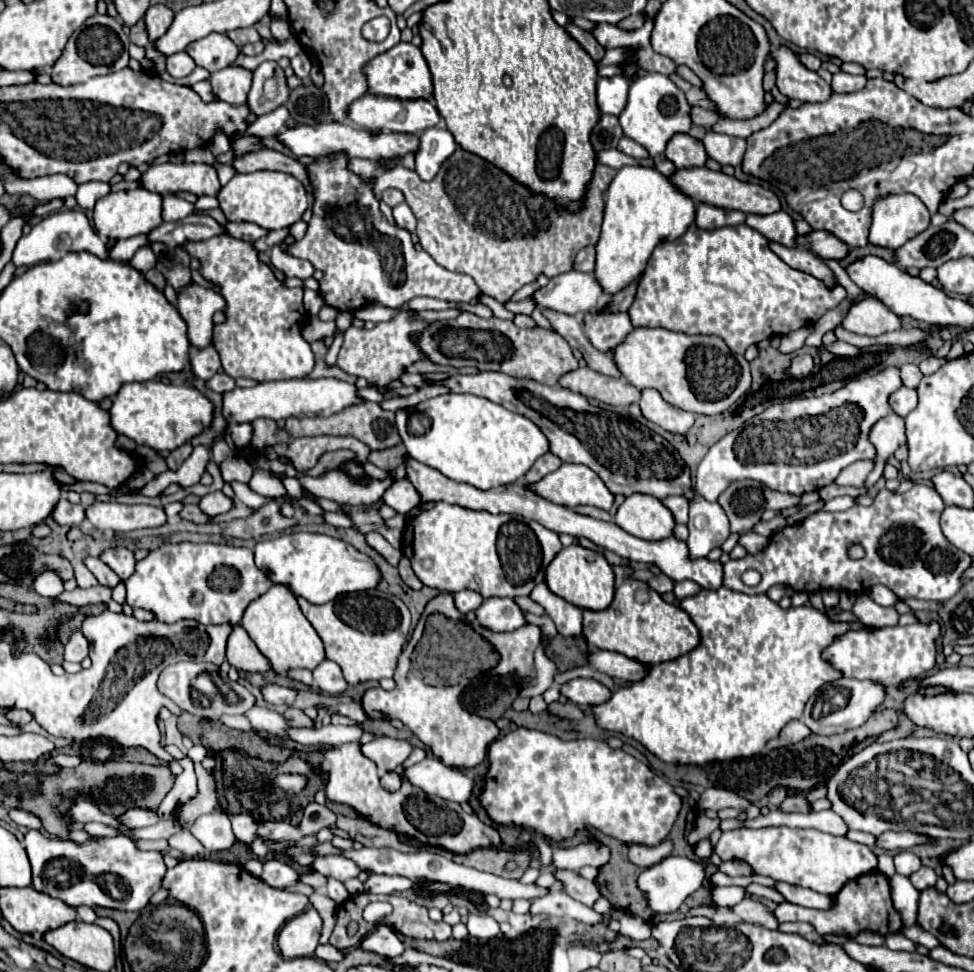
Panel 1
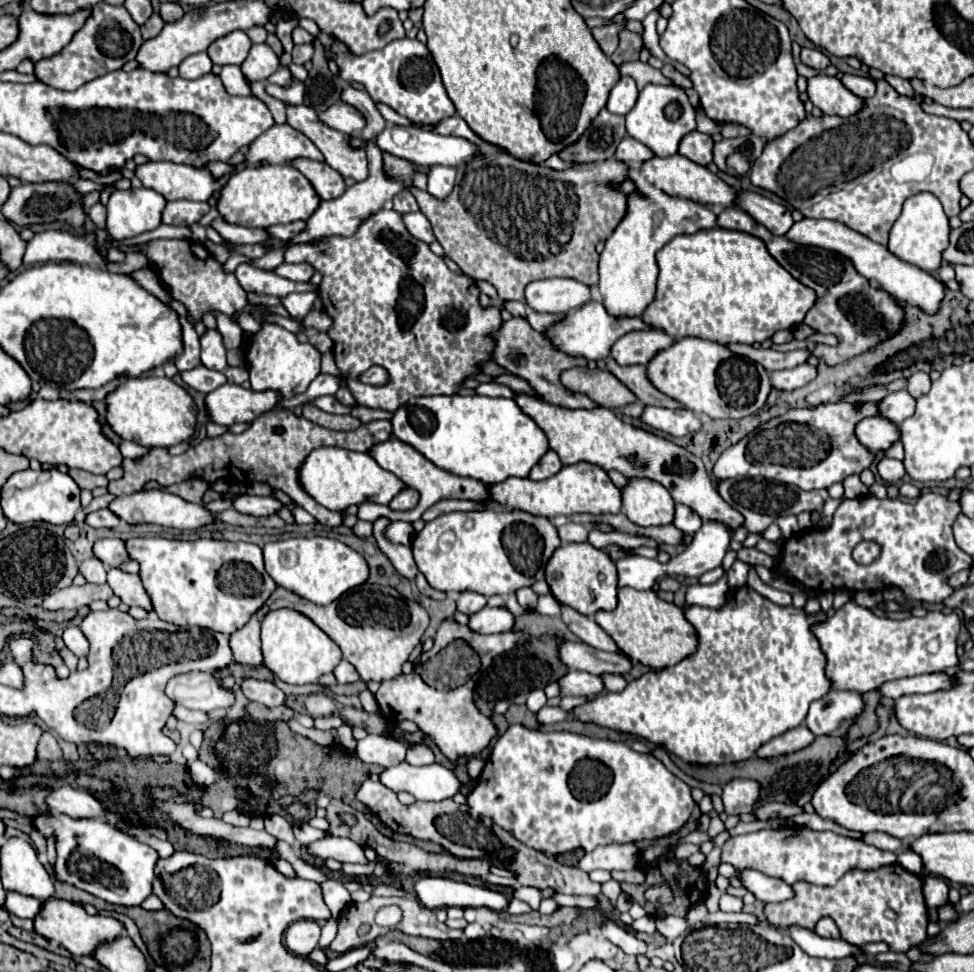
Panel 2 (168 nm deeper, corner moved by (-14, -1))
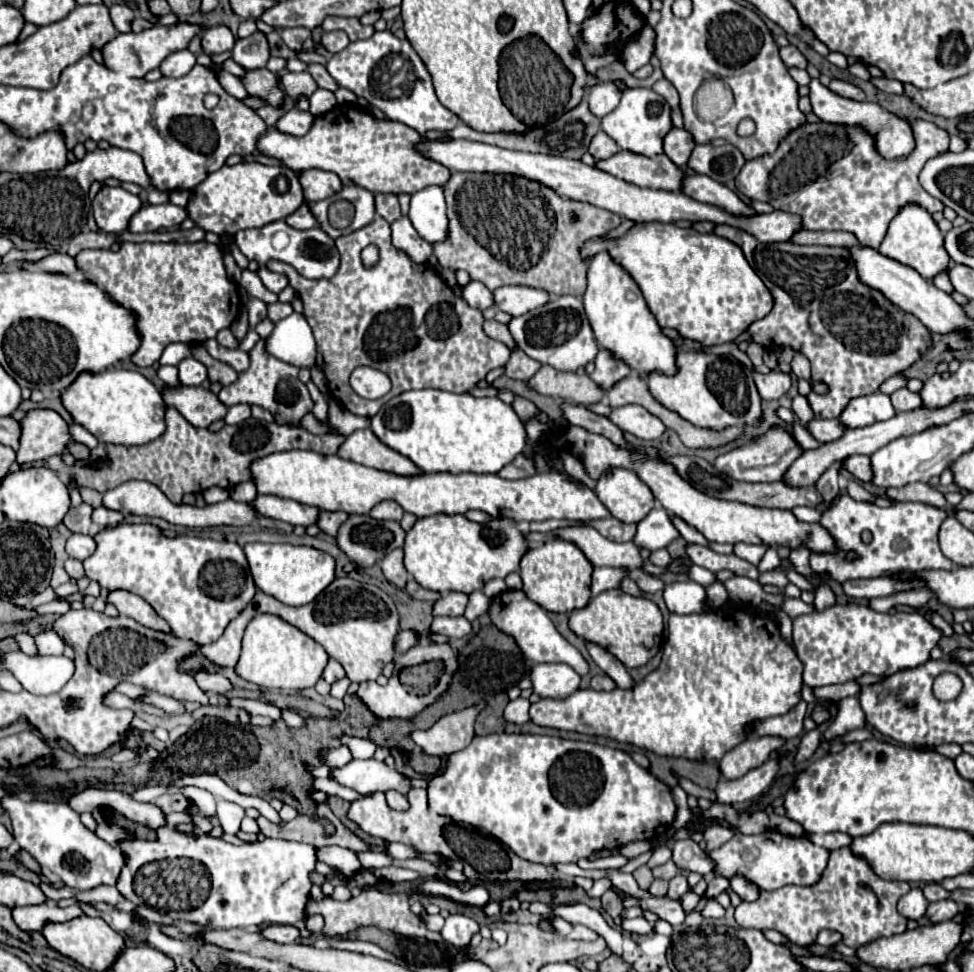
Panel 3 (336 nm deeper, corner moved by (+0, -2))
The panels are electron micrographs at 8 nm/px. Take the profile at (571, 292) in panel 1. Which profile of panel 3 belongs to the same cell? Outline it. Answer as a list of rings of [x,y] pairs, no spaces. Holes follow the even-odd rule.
[[[502,286],[494,290],[494,302],[496,308],[508,312],[510,316],[522,316],[542,304],[548,304],[550,294],[530,286]]]

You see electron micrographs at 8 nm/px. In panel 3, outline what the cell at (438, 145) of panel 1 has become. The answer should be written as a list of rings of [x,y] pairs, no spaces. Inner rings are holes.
[[[424,188],[416,192],[410,202],[410,220],[412,226],[426,242],[440,242],[446,238],[446,202],[442,188]]]

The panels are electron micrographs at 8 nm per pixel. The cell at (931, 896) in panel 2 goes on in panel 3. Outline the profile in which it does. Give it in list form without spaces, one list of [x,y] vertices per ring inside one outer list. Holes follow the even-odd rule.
[[[912,888],[908,894],[904,894],[898,902],[898,910],[902,916],[910,918],[910,920],[918,920],[926,914],[926,908],[928,908],[928,900],[924,896],[924,892],[920,888]]]

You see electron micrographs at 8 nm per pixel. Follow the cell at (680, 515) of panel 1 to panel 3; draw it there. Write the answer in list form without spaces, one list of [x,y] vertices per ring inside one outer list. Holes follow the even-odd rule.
[[[656,506],[642,522],[638,522],[638,532],[634,536],[634,542],[646,550],[658,550],[666,548],[678,536],[680,532],[676,530],[670,514],[662,506]]]

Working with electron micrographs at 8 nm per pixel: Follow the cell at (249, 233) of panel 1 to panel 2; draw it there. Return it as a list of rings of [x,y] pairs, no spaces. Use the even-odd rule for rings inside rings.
[[[294,221],[288,225],[280,225],[280,227],[270,227],[268,233],[276,235],[276,239],[292,239],[296,237],[300,231],[306,229],[306,221]]]

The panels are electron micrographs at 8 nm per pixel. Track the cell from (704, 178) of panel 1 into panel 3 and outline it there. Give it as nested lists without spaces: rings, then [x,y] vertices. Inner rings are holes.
[[[618,152],[608,160],[598,160],[596,168],[636,184],[640,188],[654,188],[654,190],[668,190],[680,192],[684,170],[678,168],[666,154],[658,154],[654,158],[646,158],[634,152]]]

